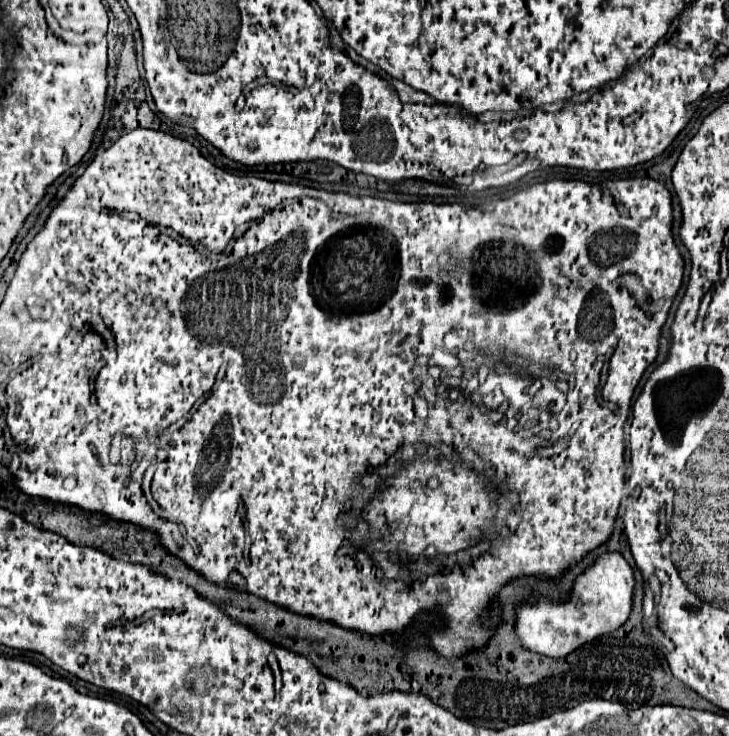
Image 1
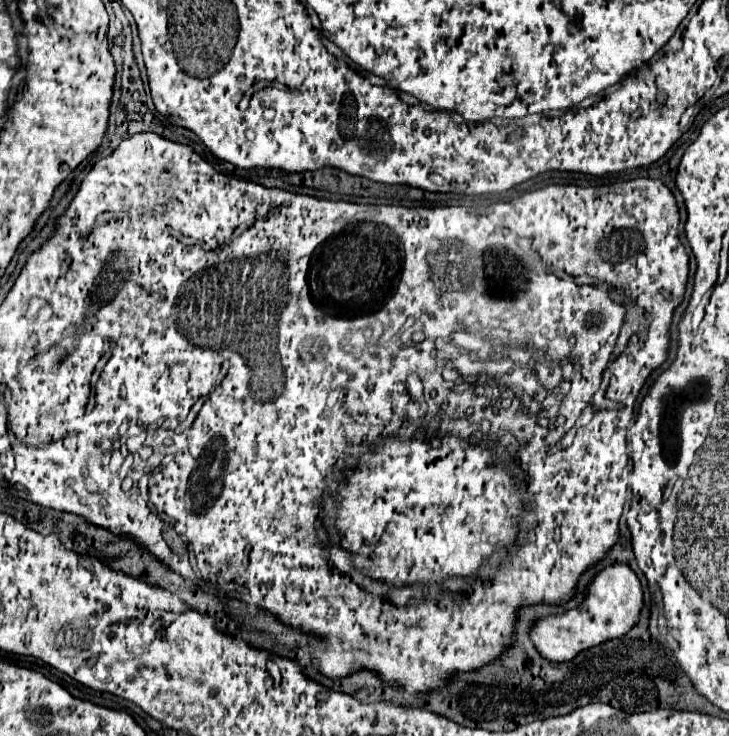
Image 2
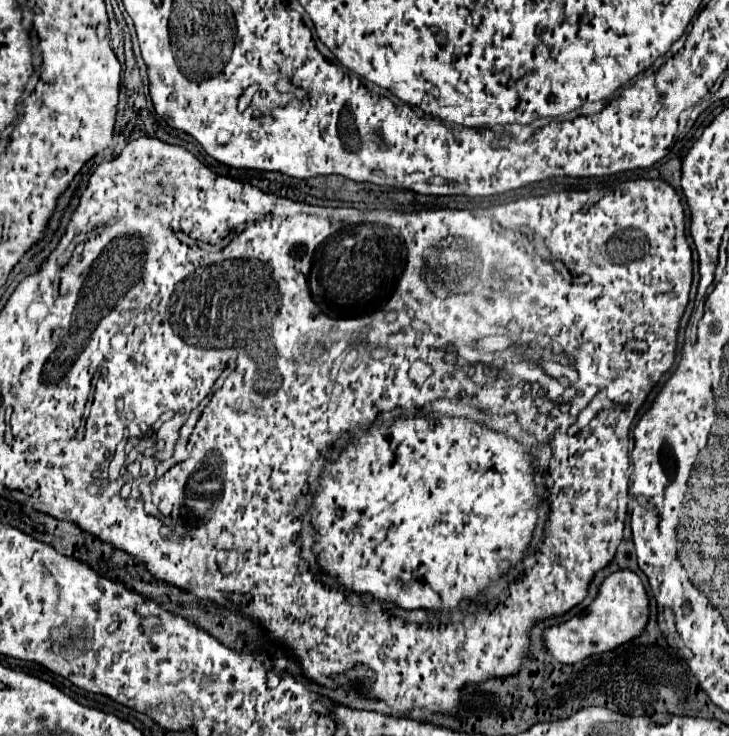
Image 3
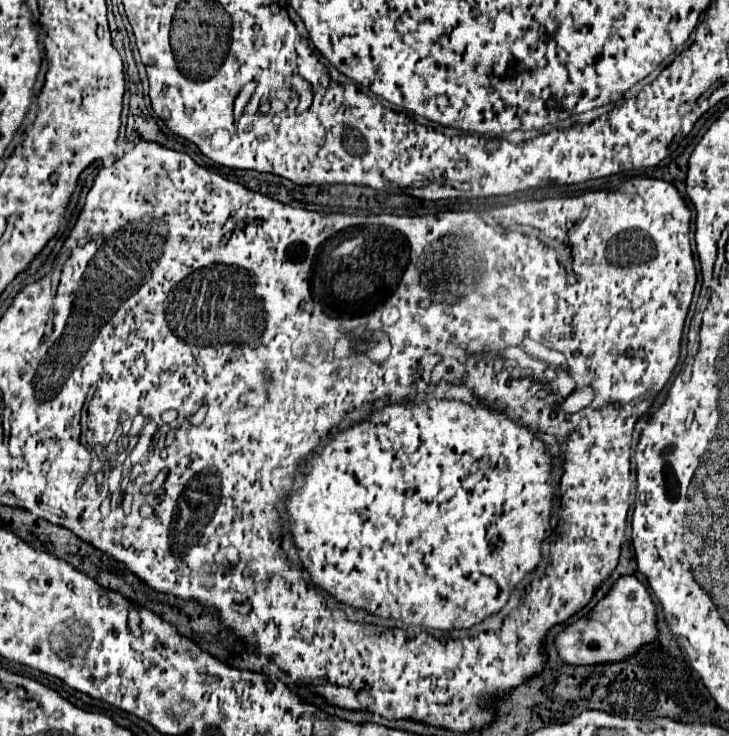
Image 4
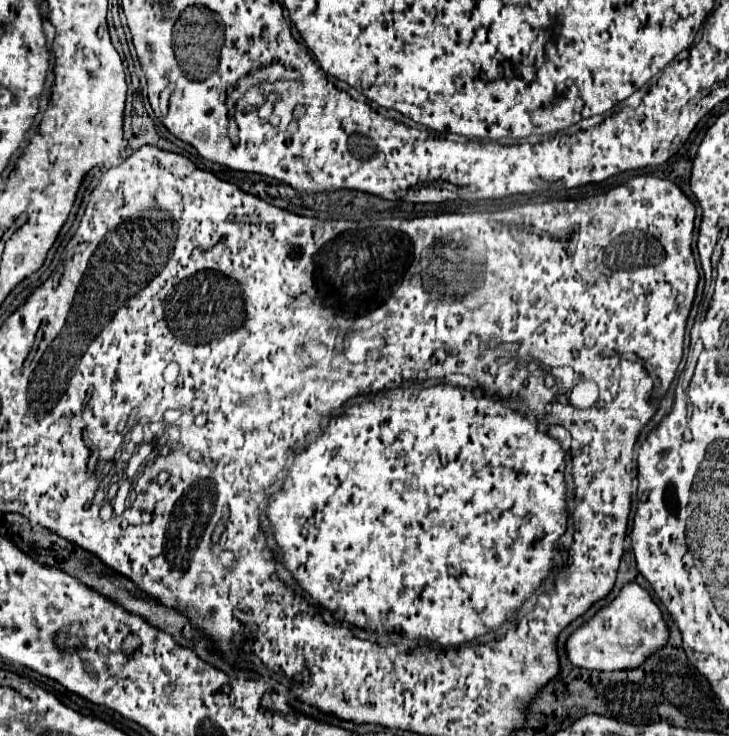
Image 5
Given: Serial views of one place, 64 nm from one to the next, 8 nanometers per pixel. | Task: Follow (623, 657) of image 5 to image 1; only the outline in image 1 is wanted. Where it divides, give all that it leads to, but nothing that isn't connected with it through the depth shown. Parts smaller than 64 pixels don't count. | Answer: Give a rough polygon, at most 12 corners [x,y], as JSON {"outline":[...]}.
{"outline":[[604,552],[570,598],[514,610],[530,652],[566,656],[620,628],[632,608],[634,574]]}

